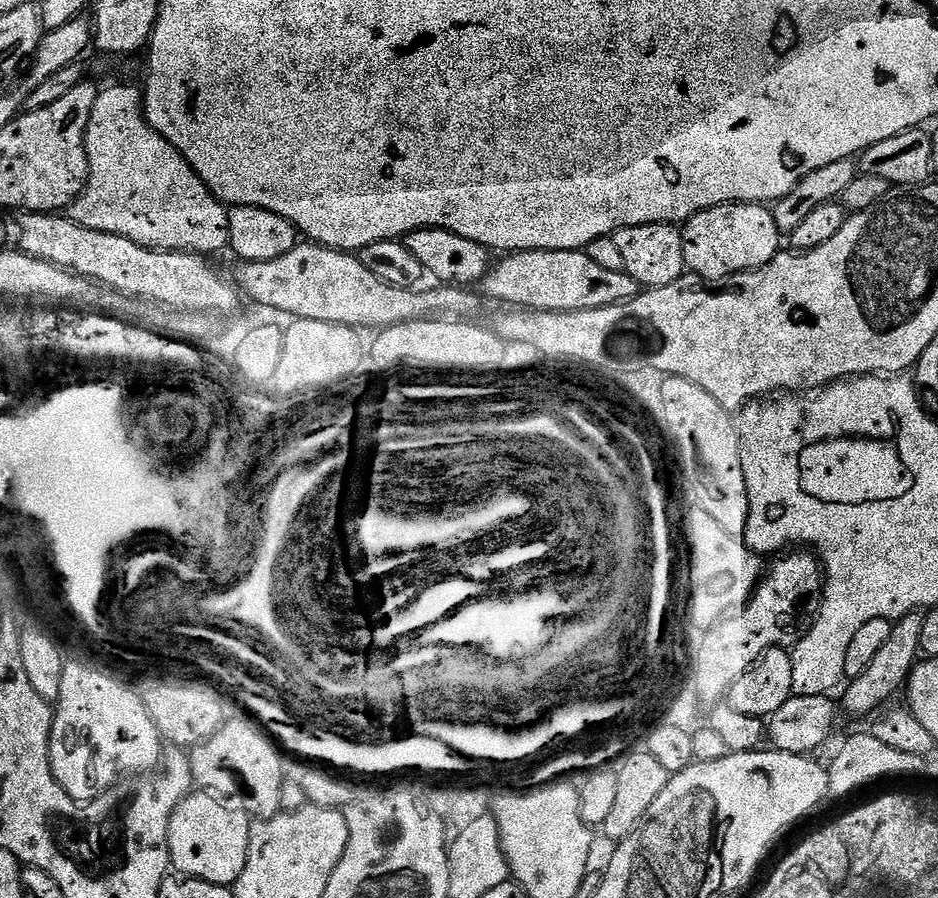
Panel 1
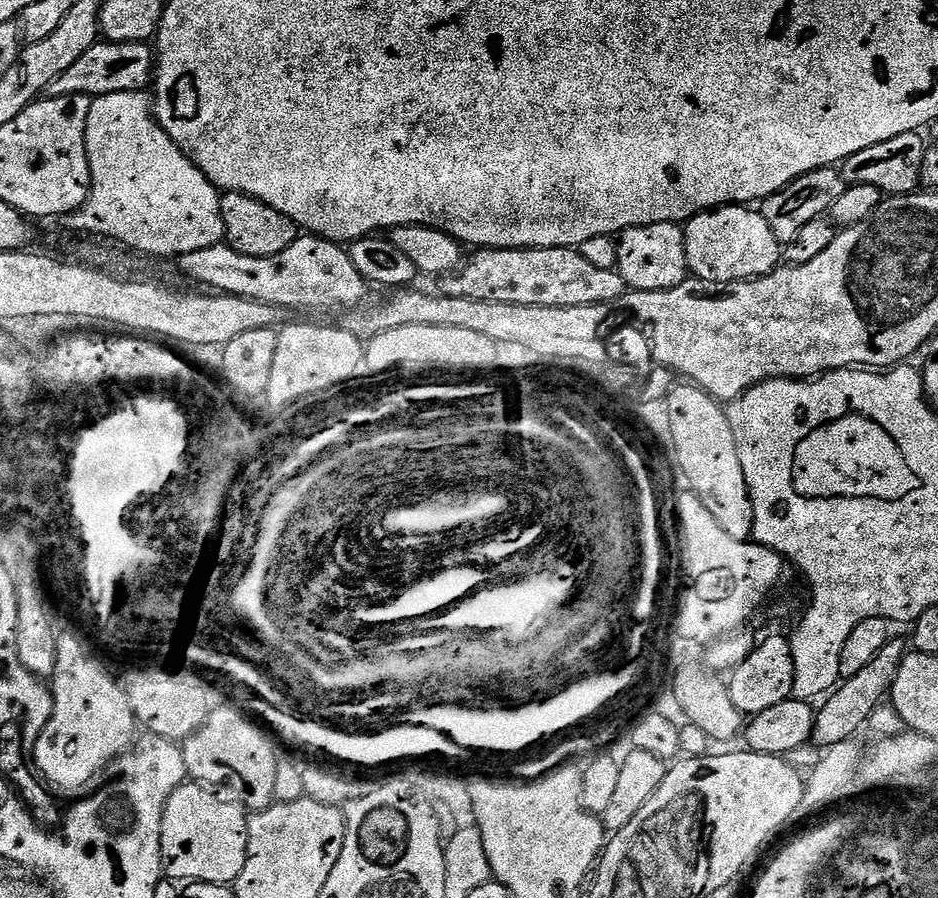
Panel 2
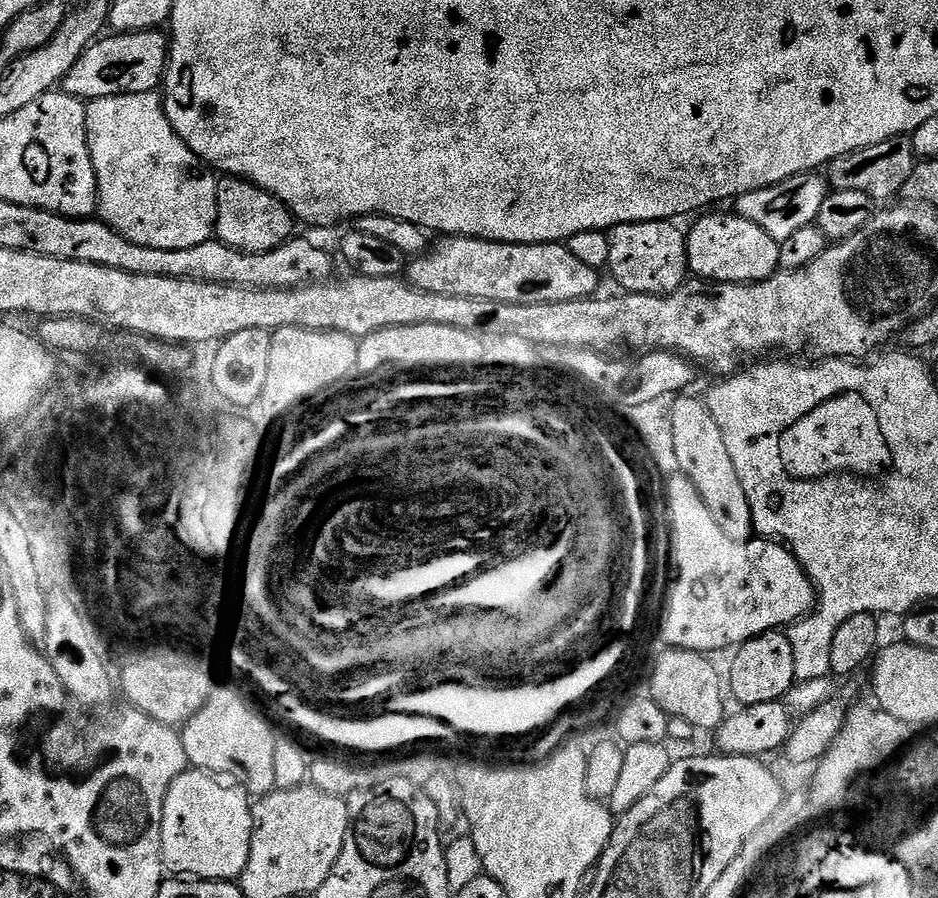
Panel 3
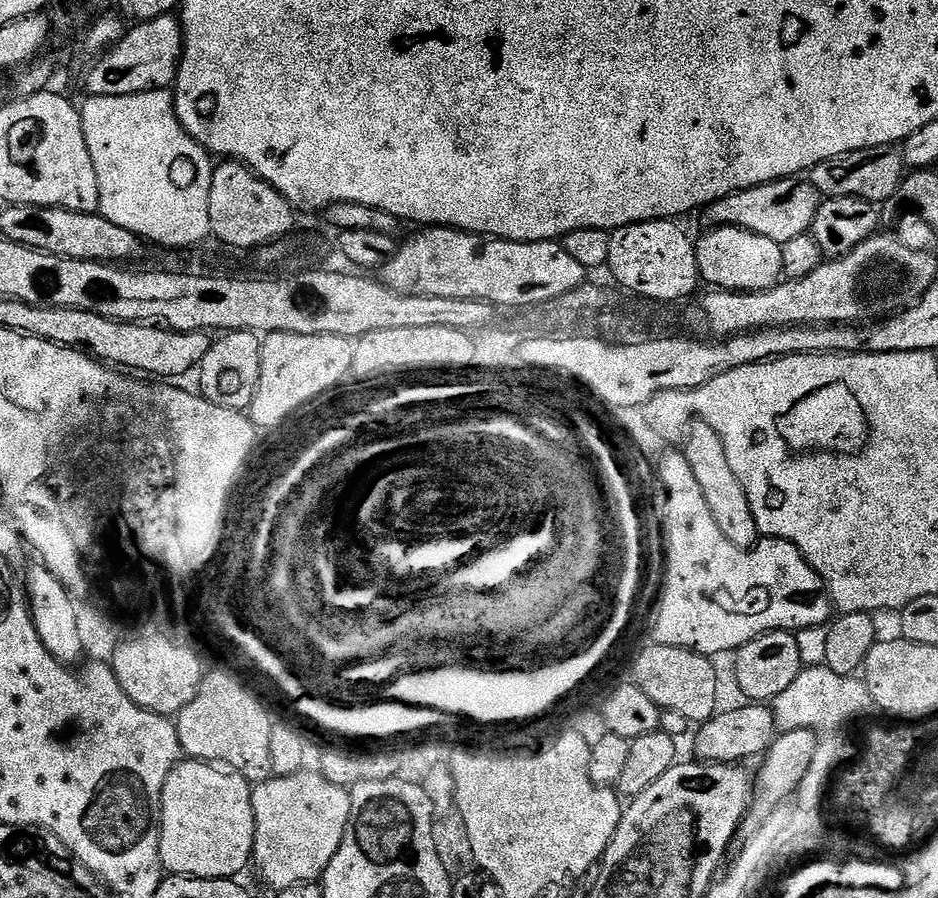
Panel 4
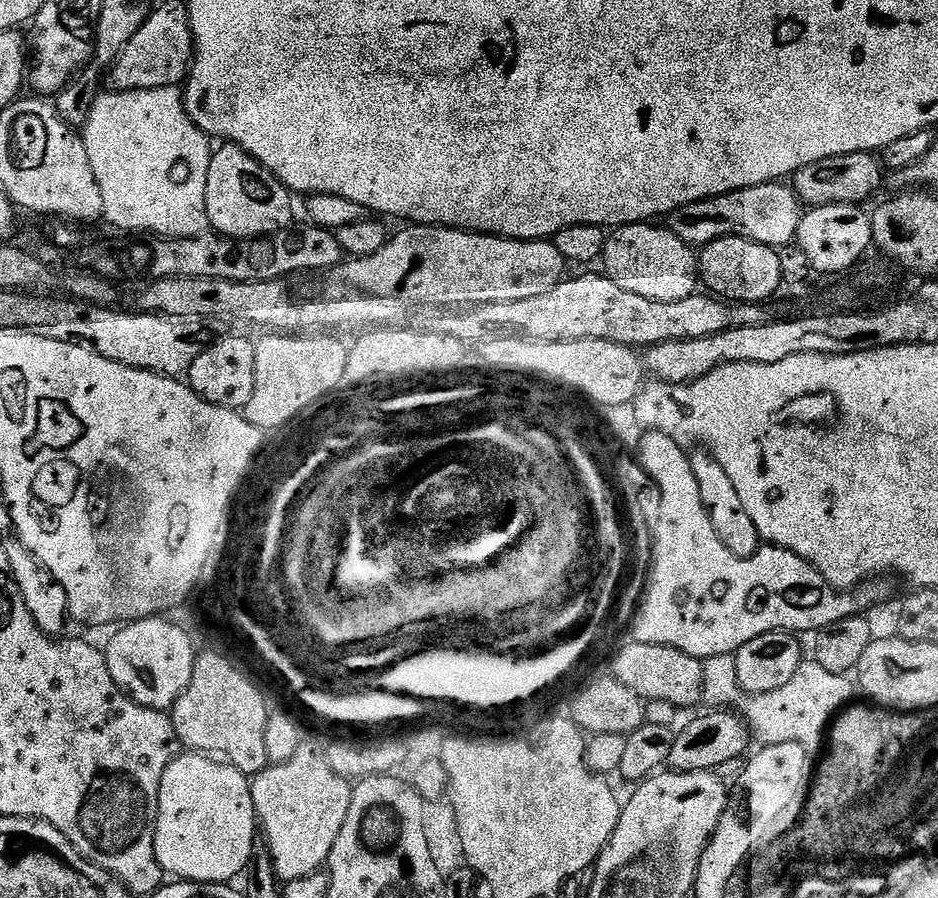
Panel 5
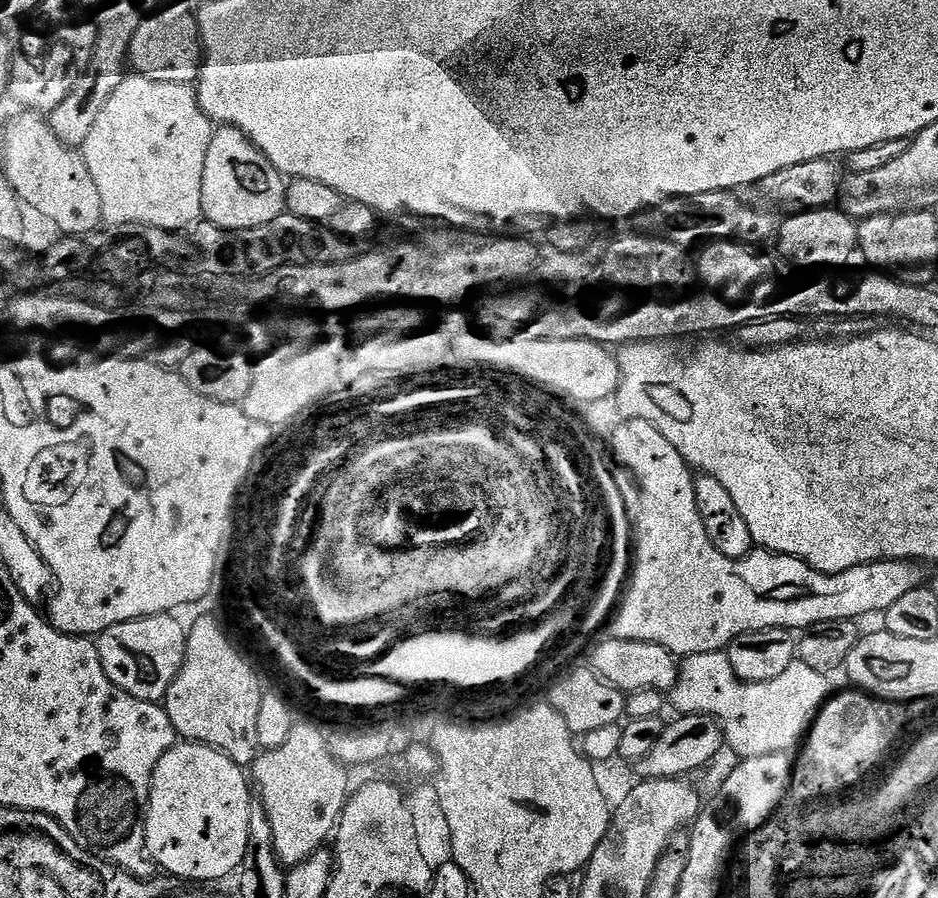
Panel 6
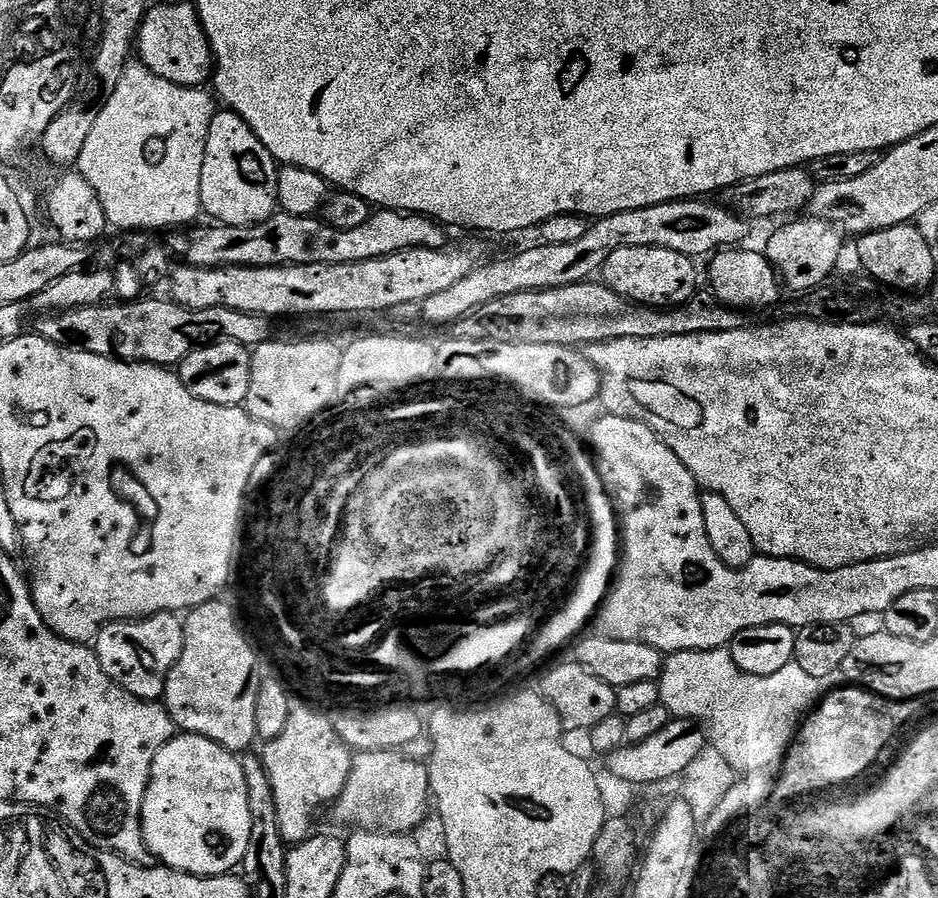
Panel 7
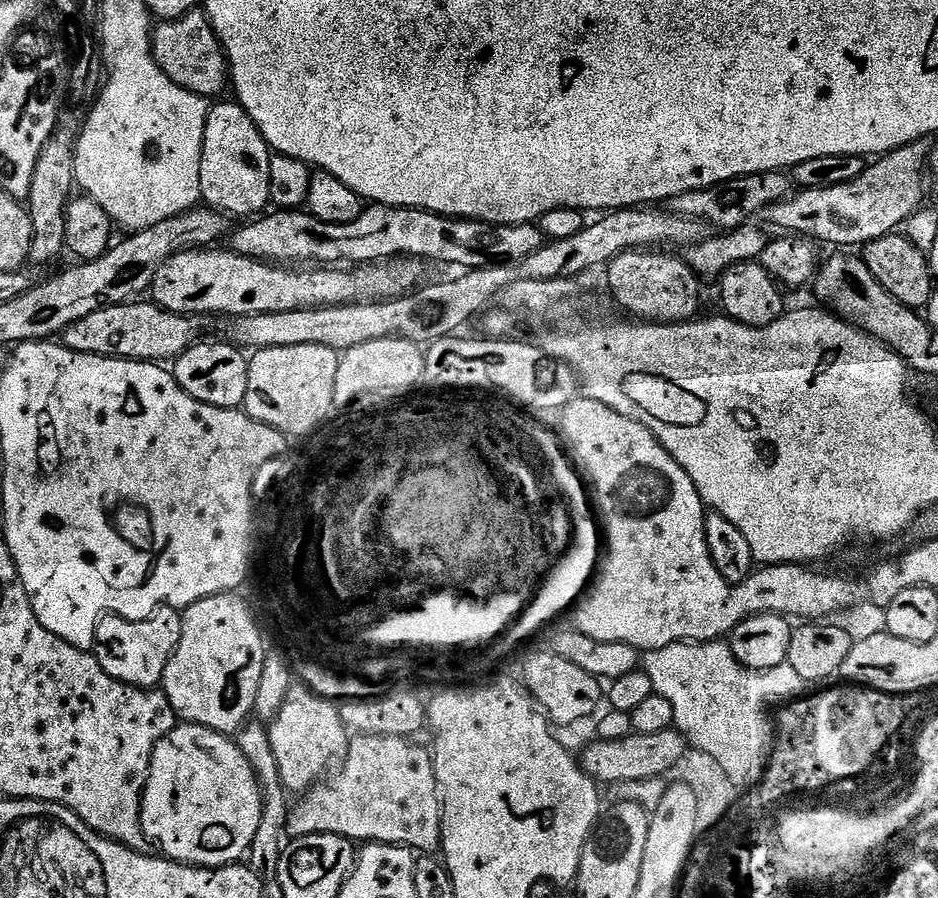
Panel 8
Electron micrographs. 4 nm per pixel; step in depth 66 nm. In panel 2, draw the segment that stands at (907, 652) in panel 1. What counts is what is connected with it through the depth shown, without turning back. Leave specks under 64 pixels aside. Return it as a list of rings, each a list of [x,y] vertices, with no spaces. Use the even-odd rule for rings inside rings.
[[[896,638],[889,639],[888,645],[878,654],[878,658],[874,658],[874,662],[870,662],[870,666],[864,667],[859,674],[854,674],[854,678],[844,680],[819,705],[821,708],[818,708],[816,712],[816,725],[812,731],[812,740],[822,746],[829,746],[843,740],[853,739],[857,735],[855,732],[869,723],[875,708],[885,703],[905,655],[906,644],[904,648],[902,641]]]

